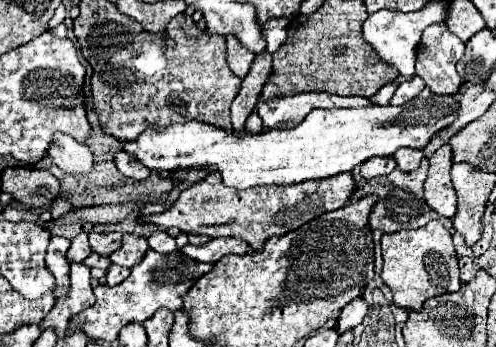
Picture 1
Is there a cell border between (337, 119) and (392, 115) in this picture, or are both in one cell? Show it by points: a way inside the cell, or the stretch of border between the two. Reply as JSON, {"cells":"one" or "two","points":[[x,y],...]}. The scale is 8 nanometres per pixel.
{"cells":"one","points":[[364,116]]}

